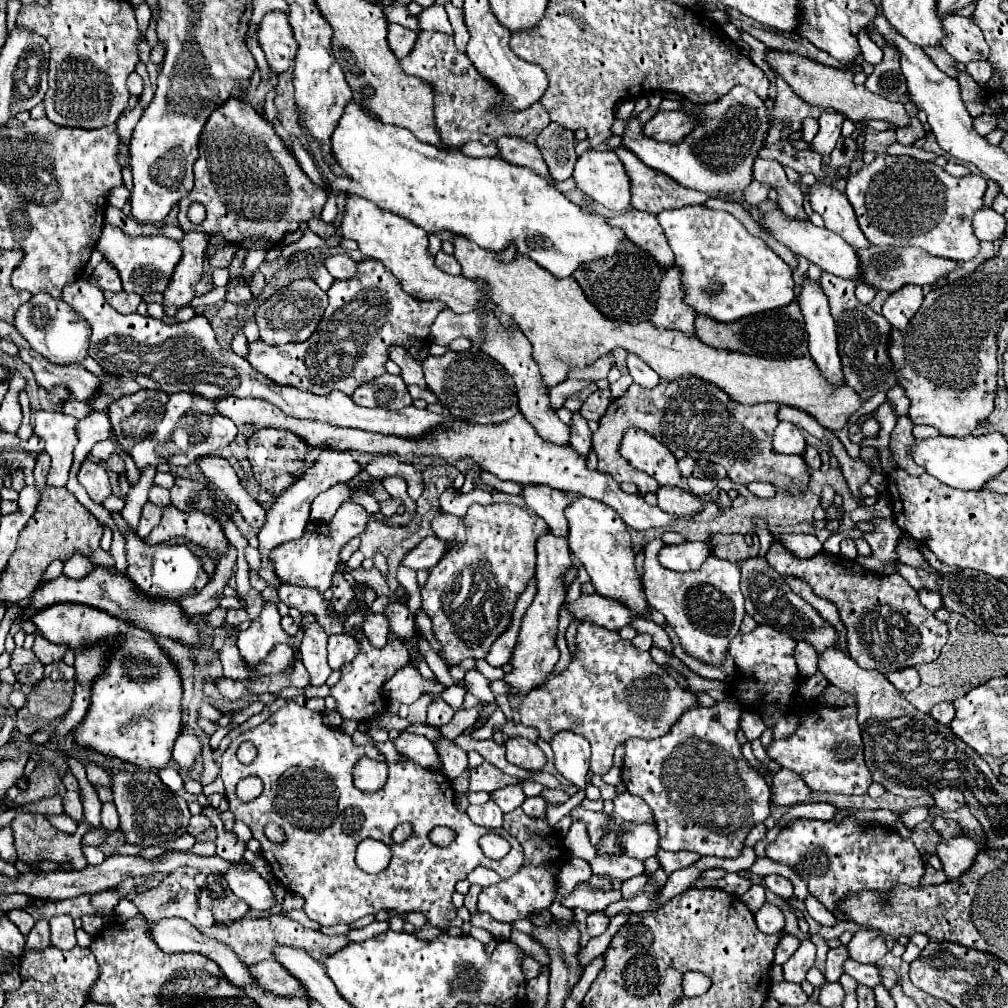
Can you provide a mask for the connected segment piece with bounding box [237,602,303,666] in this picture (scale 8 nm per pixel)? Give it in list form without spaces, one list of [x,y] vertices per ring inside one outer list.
[[[265,602],[263,612],[253,620],[253,624],[247,630],[239,632],[237,648],[247,666],[257,666],[259,662],[263,662],[263,658],[279,642],[291,646],[293,650],[297,650],[301,646],[303,630],[299,630],[295,636],[289,636],[283,632],[279,620],[281,620],[281,614],[277,612],[277,608],[269,602]]]

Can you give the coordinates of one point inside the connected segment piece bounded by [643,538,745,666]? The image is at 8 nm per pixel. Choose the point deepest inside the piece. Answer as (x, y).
(705, 608)

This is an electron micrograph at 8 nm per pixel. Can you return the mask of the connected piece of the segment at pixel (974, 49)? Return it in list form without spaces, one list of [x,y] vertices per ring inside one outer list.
[[[949,14],[943,18],[943,28],[947,30],[947,38],[943,40],[943,48],[961,64],[973,62],[973,60],[987,60],[989,58],[989,46],[983,38],[983,32],[977,26],[971,26],[971,22],[965,16]]]

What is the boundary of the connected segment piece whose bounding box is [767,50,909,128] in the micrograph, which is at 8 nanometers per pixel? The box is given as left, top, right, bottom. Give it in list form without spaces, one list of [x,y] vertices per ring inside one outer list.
[[[775,50],[767,52],[767,64],[787,80],[787,84],[793,88],[793,92],[799,98],[803,98],[805,102],[809,102],[813,106],[839,110],[847,118],[857,120],[857,122],[875,118],[875,120],[891,122],[893,128],[909,126],[909,116],[907,116],[907,112],[905,112],[901,102],[889,102],[883,96],[865,90],[865,86],[855,84],[853,82],[853,72],[849,72],[849,70],[829,68],[829,66],[817,64],[817,62],[813,62],[809,58],[803,58],[803,56],[797,56],[797,54],[787,54],[787,52],[775,52]]]

